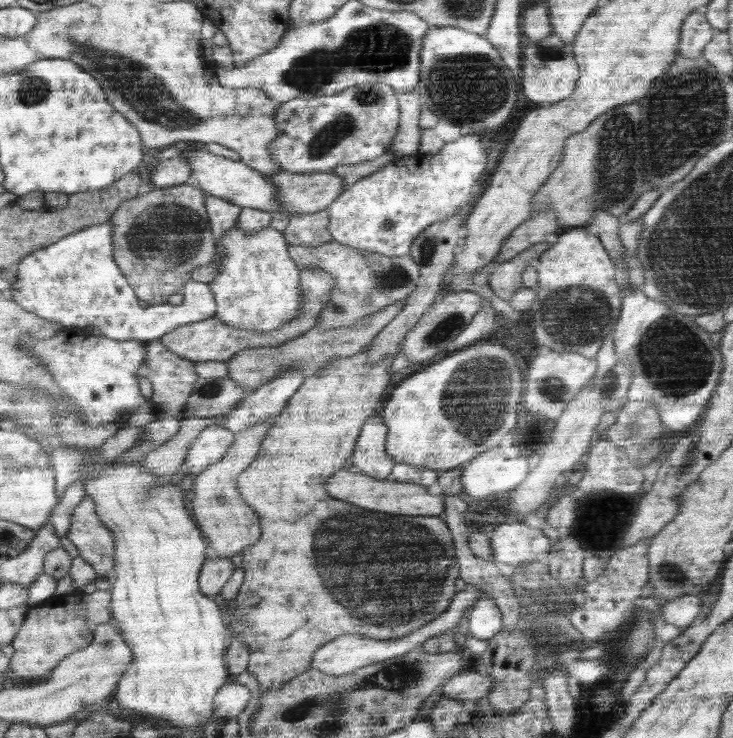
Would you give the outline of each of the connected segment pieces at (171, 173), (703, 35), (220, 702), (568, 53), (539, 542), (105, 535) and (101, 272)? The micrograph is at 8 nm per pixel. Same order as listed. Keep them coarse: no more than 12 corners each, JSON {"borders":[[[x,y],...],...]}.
{"borders":[[[184,155],[158,162],[153,189],[187,183],[192,170]],[[698,8],[682,34],[682,56],[696,59],[716,32]],[[226,683],[214,697],[214,714],[237,717],[250,701],[250,690]],[[550,33],[521,50],[522,94],[552,105],[574,94],[572,44]],[[524,520],[491,530],[493,561],[517,568],[551,550],[540,530]],[[94,498],[76,509],[69,539],[105,581],[114,540]],[[108,220],[26,256],[26,310],[120,341],[215,316],[210,286],[140,307]]]}

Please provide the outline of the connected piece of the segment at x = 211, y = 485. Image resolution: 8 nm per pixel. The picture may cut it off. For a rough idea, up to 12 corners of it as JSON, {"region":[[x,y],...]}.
{"region":[[274,417],[234,433],[195,476],[190,507],[213,559],[260,538],[236,484]]}

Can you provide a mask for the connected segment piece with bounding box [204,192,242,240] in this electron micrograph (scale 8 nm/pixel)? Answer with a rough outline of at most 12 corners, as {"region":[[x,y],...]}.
{"region":[[208,192],[214,238],[238,224],[241,207]]}

